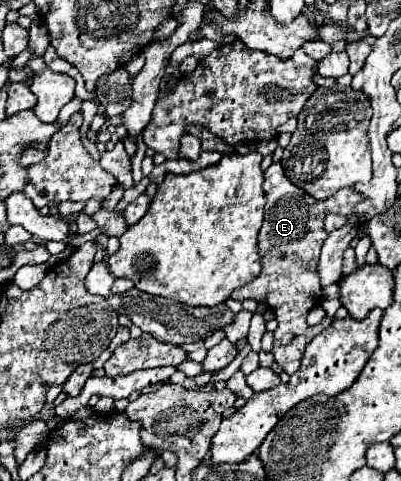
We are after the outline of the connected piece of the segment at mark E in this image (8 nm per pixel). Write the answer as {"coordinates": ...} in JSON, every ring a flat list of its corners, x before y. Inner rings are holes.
{"coordinates":[[274,162,266,172,264,172,264,194,266,194,266,216,264,224,258,234,258,250,260,250,260,262,262,262,262,274,248,282,246,286,236,290,236,296,232,292,234,300,256,300,268,304,278,320,278,330,276,340,274,340,274,358,278,366,286,374,294,374,300,368,300,360,304,354,304,348,308,342,318,334,318,332,306,332,304,324,308,312,322,300,322,288,318,282,318,256,322,242,326,240,326,230,324,230,324,218,328,212,336,214,346,214,350,216,354,212,354,204,360,200,360,194,352,188,344,188,336,192,332,198,336,200,314,200,306,192,302,192,298,186,294,186,286,174,280,162]]}

